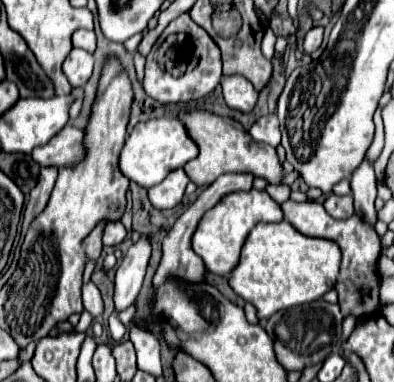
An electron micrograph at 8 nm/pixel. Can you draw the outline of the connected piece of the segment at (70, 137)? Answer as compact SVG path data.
M70 124L64 126L64 130L60 130L60 134L52 138L52 142L32 150L32 158L36 158L36 162L42 168L48 166L74 168L84 160L84 156L86 156L84 130Z

